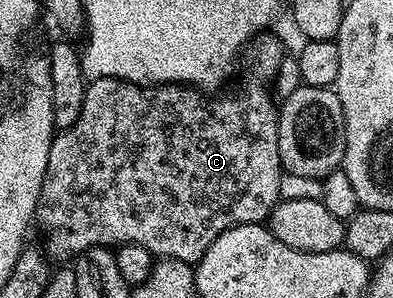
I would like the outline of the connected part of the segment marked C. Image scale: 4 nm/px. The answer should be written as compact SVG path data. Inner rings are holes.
M266 30L258 32L245 45L243 49L244 63L246 60L247 63L253 65L250 66L249 73L242 78L241 85L234 92L206 94L184 84L151 84L146 86L106 76L88 81L85 86L83 110L79 110L79 118L70 128L60 129L51 142L47 170L43 174L41 197L37 200L35 213L36 227L41 227L45 232L44 251L50 257L56 258L58 256L61 262L65 262L70 258L80 256L89 248L134 244L135 246L143 246L147 251L152 252L154 257L178 260L195 266L203 258L207 246L211 246L211 242L215 242L215 238L219 238L219 234L223 234L240 224L259 224L268 221L269 213L281 199L281 177L283 175L281 159L279 158L279 134L277 133L279 108L275 100L273 104L274 93L271 91L271 85L276 81L281 63L286 59L287 52L281 45L280 38L273 33L273 30Z

